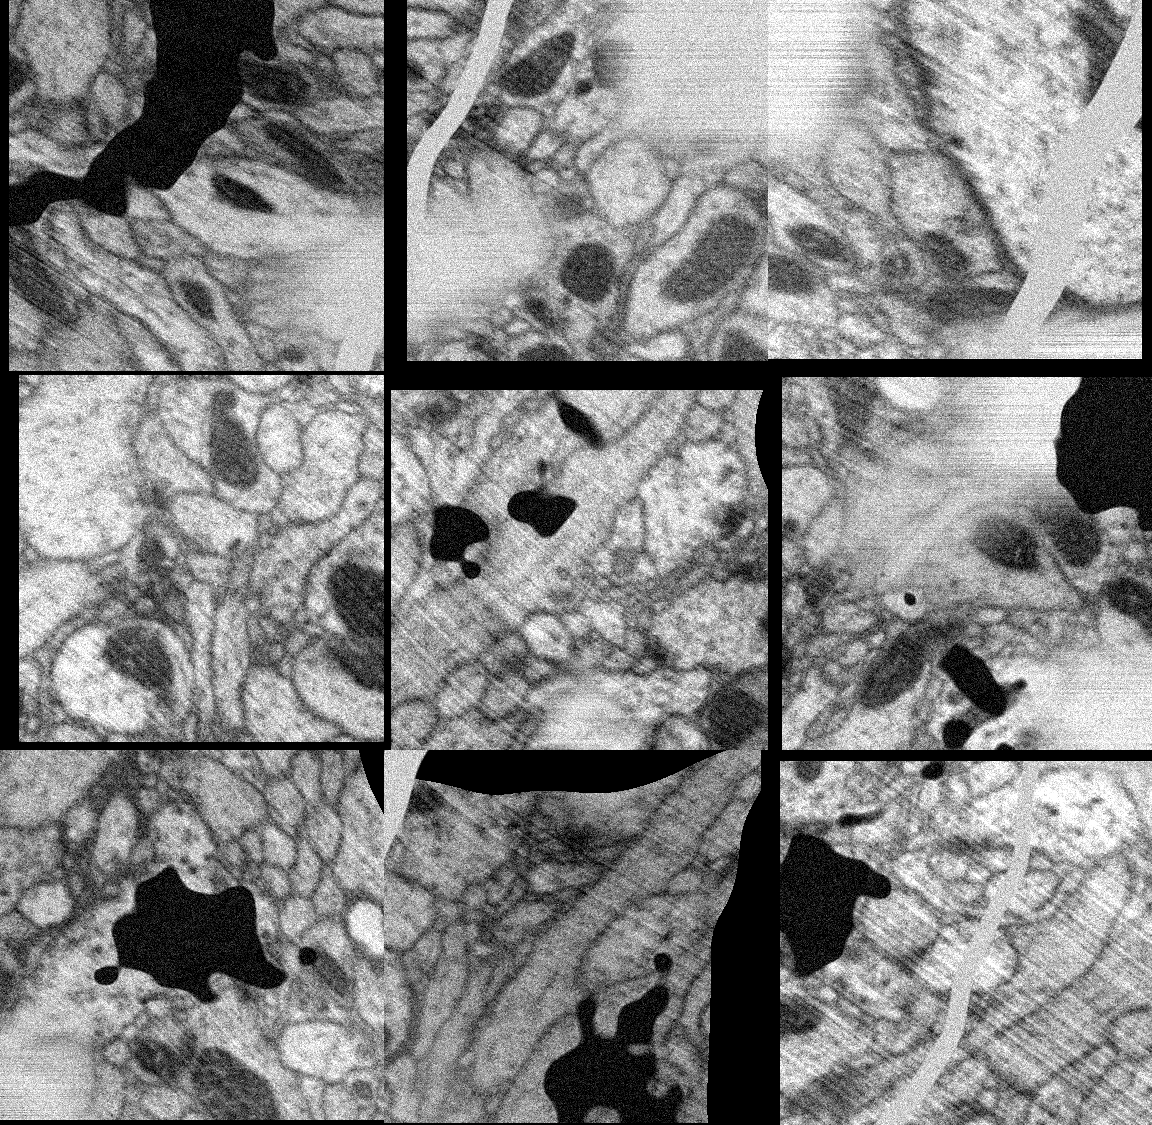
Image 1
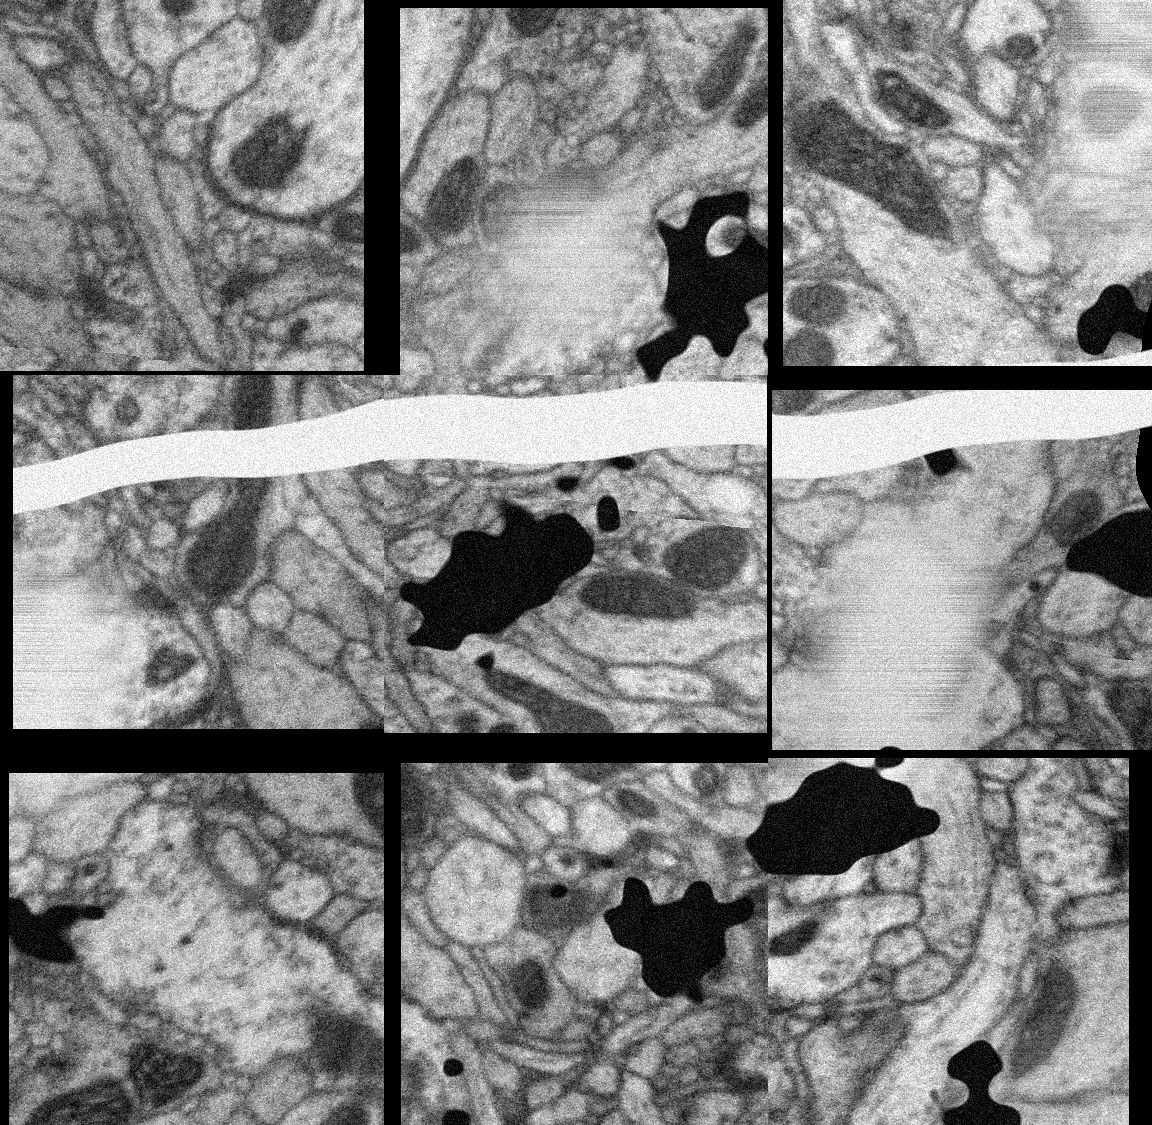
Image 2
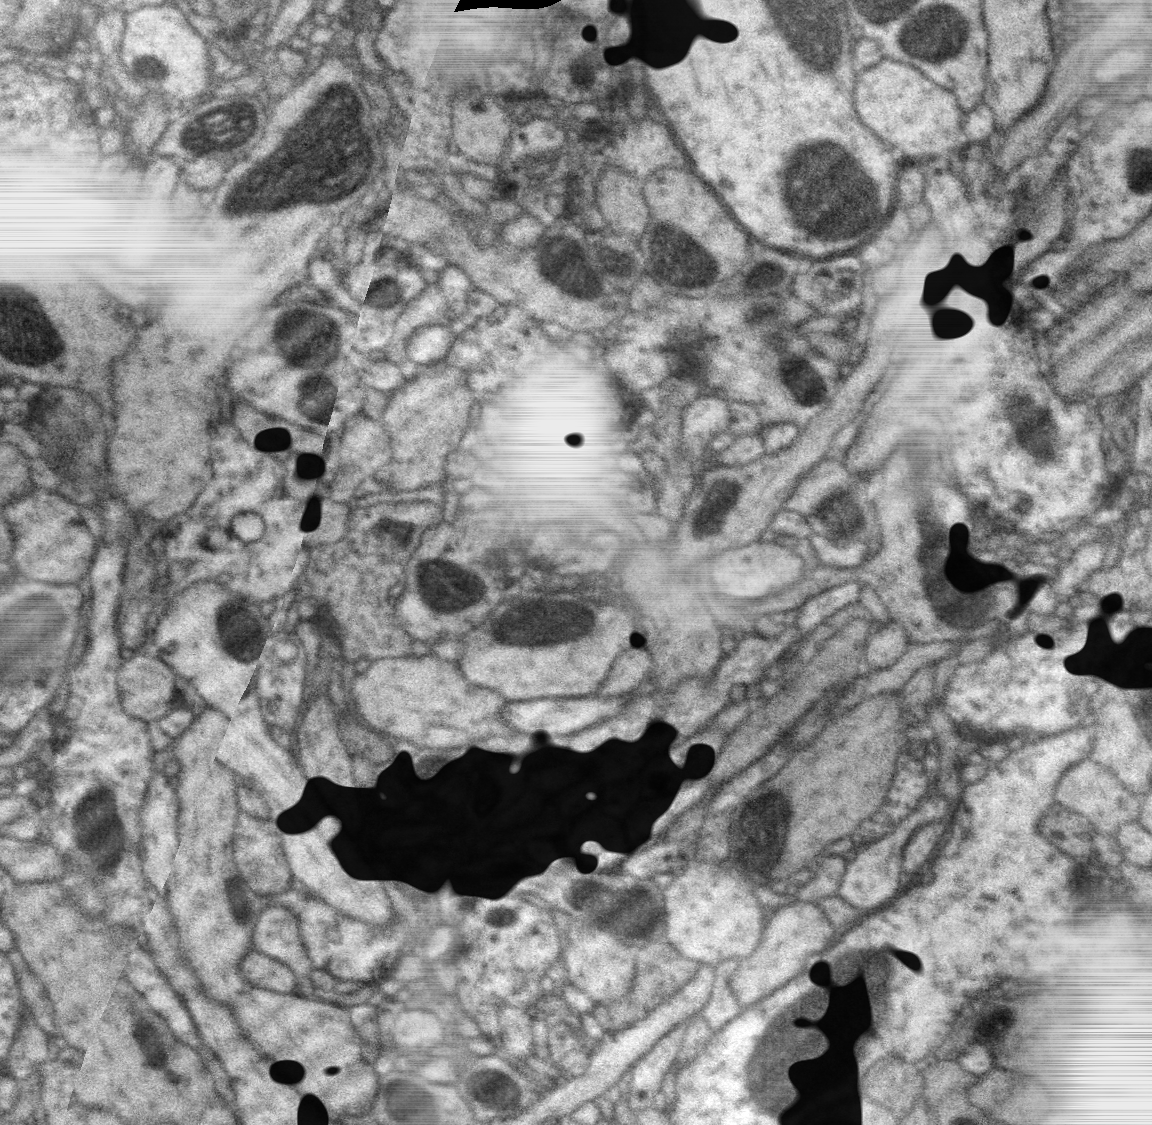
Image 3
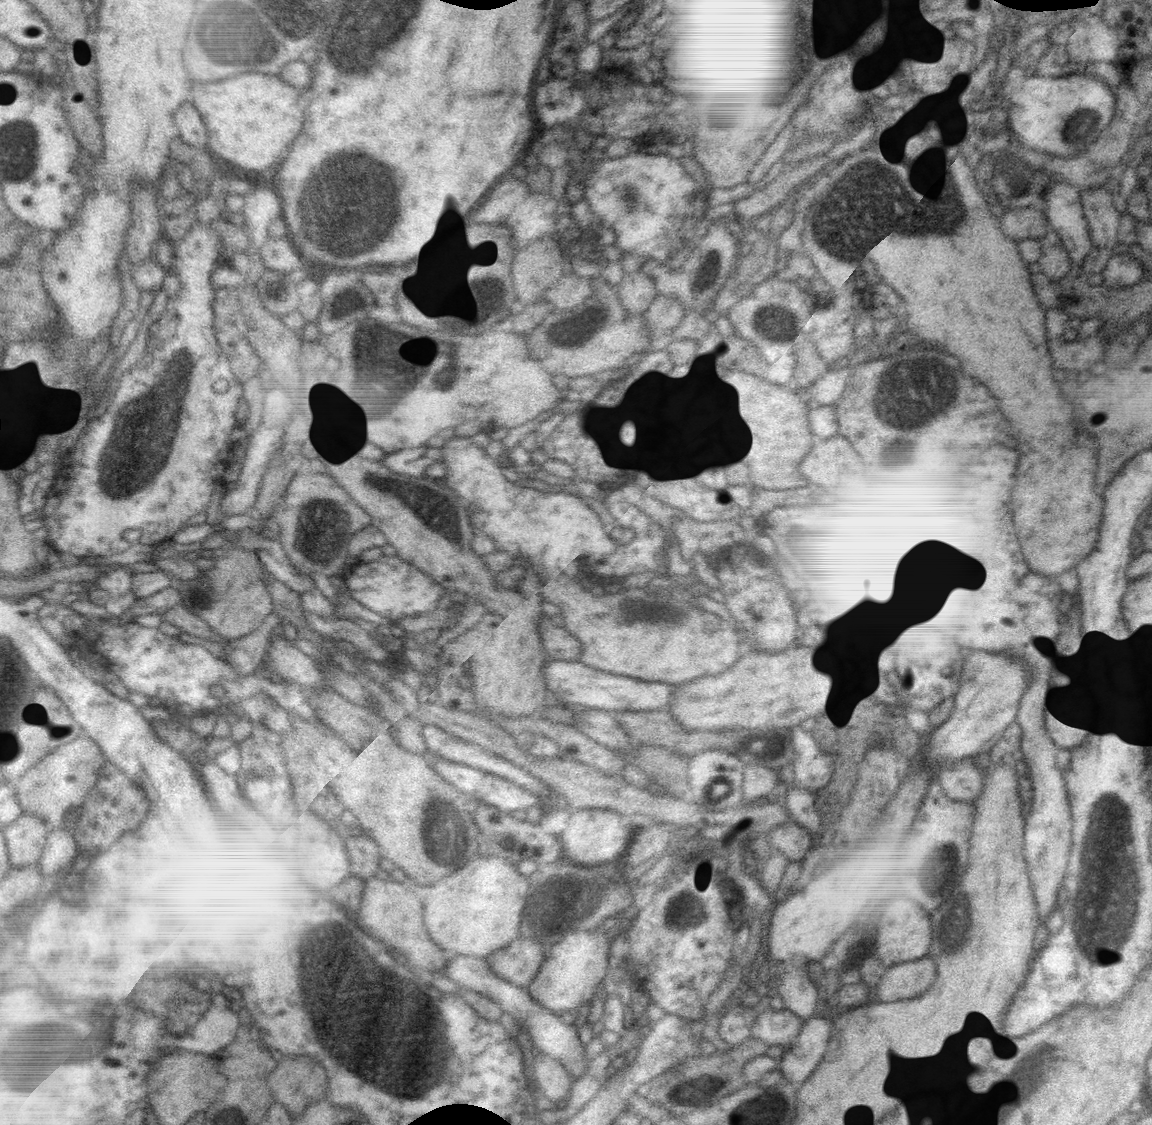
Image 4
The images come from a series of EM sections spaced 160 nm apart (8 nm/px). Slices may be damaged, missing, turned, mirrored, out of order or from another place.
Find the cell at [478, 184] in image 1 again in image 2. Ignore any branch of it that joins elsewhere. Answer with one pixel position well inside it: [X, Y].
[602, 958]

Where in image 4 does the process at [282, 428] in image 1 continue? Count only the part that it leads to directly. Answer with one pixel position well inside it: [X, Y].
[834, 466]

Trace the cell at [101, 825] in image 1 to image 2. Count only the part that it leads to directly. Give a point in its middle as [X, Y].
[242, 865]

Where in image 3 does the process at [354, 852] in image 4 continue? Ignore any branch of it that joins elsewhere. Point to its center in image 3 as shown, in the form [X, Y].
[824, 883]

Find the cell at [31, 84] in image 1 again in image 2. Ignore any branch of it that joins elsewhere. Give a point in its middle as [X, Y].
[996, 808]

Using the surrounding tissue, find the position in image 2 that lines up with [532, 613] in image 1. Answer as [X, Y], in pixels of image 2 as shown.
[203, 511]

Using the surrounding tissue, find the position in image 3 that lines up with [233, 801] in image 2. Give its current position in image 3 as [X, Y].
[925, 775]

